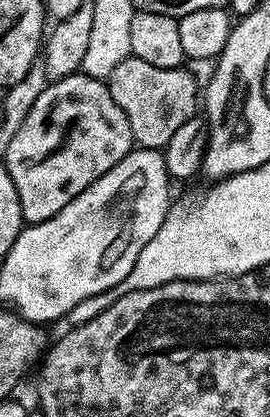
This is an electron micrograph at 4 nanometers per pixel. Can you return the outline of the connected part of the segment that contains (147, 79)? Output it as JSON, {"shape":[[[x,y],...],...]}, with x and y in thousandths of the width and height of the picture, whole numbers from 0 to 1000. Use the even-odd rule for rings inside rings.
{"shape":[[[485,129],[411,168],[396,185],[404,223],[426,235],[426,254],[470,273],[504,353],[607,360],[648,312],[733,276],[737,201],[730,211],[730,192],[693,163],[559,158],[559,149],[530,149],[530,139]]]}

